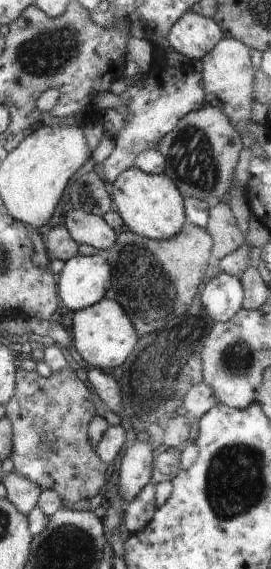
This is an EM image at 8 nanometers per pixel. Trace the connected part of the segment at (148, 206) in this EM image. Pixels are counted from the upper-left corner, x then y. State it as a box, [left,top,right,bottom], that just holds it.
[109,168,185,240]

